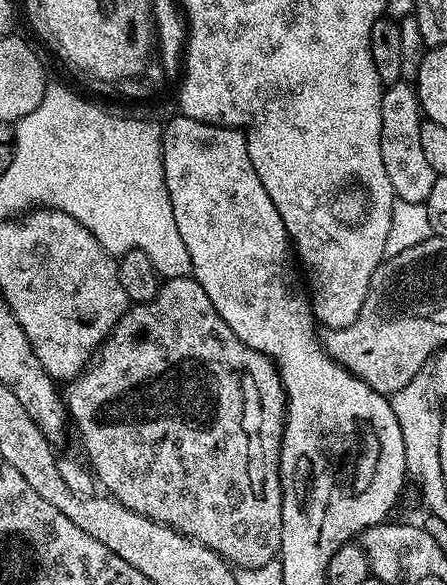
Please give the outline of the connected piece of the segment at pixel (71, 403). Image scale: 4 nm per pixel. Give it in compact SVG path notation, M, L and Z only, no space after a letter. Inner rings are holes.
M194 277L186 278L169 278L160 285L157 296L152 302L141 302L132 305L119 318L119 322L111 329L111 335L103 341L103 345L99 347L94 355L93 361L88 365L87 369L77 377L70 379L66 383L65 389L62 391L61 397L67 408L67 417L70 425L75 426L75 430L79 433L79 442L83 445L83 450L87 453L85 457L86 465L89 467L92 475L97 479L98 485L103 486L108 495L120 502L125 508L129 508L133 512L143 514L146 518L151 518L154 522L163 522L167 526L172 526L174 530L178 530L181 534L200 542L202 546L208 546L210 550L214 550L220 558L228 563L234 564L239 568L261 568L261 564L269 564L276 561L279 554L279 545L281 544L281 528L283 527L283 485L279 479L279 446L283 442L283 424L287 417L287 396L283 389L283 381L279 379L279 371L276 370L274 361L266 358L261 352L257 352L253 348L249 348L241 341L233 332L233 328L229 328L229 324L225 324L225 320L221 320L221 316L217 312L217 308L213 308L213 304L209 300L209 296L205 296L205 288L201 288L201 284L195 281Z

